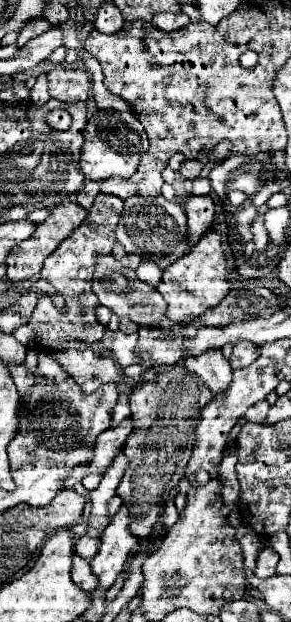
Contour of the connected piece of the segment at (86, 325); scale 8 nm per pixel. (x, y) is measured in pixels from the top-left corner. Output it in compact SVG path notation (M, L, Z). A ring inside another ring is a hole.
M98 194L92 208L88 210L86 222L82 222L82 226L78 226L78 230L74 230L74 234L70 234L70 238L62 240L62 246L58 246L58 250L54 250L54 254L50 254L50 258L46 258L40 274L54 288L58 288L58 292L64 296L66 312L58 312L56 306L52 304L50 296L40 296L36 308L30 316L30 322L28 322L30 328L34 330L40 346L52 346L52 344L66 342L72 338L92 344L104 336L106 328L96 322L96 314L94 314L94 310L98 306L98 298L92 292L92 274L94 274L96 258L102 256L100 252L112 250L112 246L116 242L114 228L120 220L120 212L122 212L122 200L118 196Z

